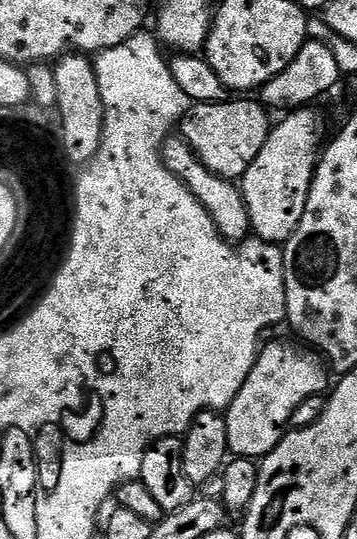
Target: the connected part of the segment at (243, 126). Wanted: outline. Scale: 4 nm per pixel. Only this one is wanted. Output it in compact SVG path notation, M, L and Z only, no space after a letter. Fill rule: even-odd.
M225 98L219 104L193 103L180 121L178 132L211 172L236 182L250 170L250 162L258 158L258 150L266 146L266 138L274 124L268 121L269 109L259 99L232 99L236 100Z

